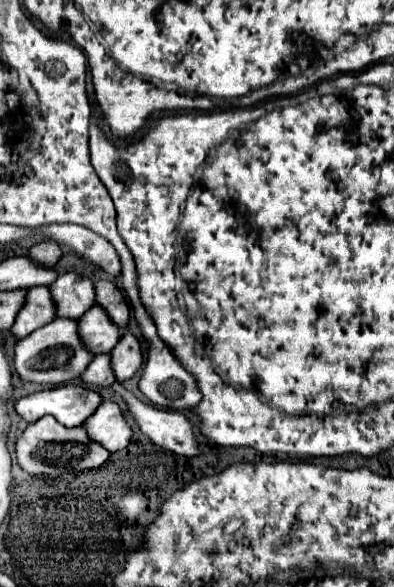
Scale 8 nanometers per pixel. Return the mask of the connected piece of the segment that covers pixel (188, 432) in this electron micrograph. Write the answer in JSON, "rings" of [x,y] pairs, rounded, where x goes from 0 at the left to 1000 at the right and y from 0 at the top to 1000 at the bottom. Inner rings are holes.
{"rings":[[[289,652],[284,659],[320,680],[355,734],[391,758],[416,761],[467,779],[497,779],[508,772],[508,758],[497,755],[492,724],[462,700],[371,690],[350,683],[330,666],[320,666],[305,652]]]}

